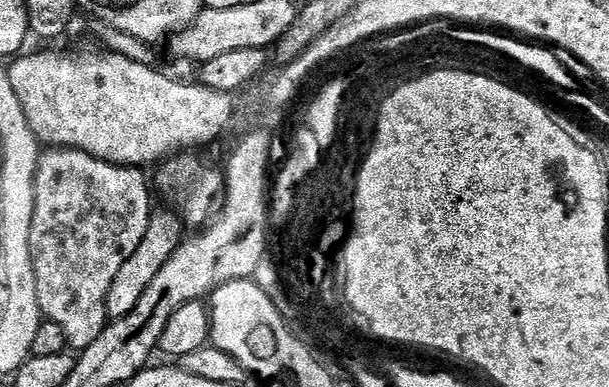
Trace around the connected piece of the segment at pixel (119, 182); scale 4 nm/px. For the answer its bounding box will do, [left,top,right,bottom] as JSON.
[31,148,151,350]

